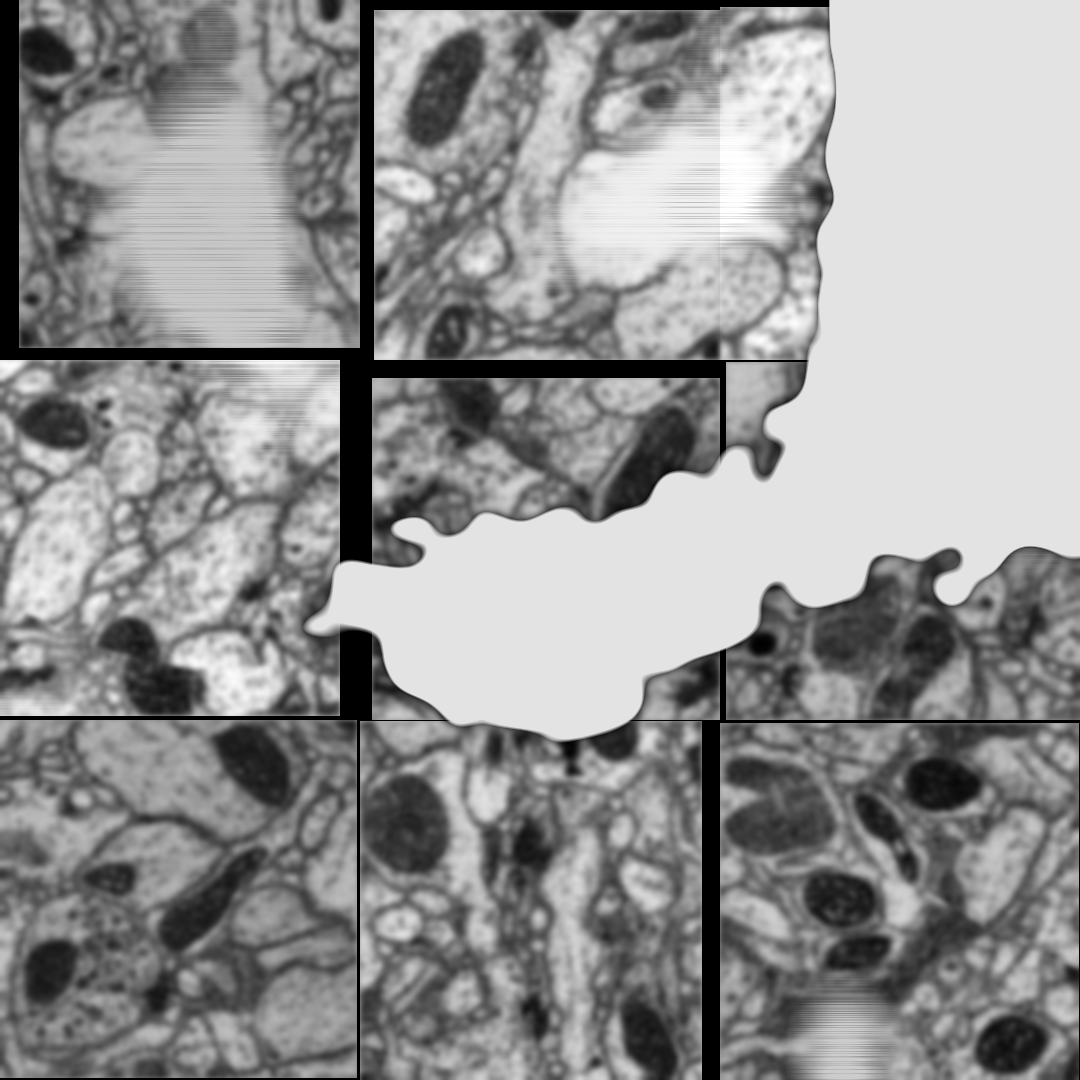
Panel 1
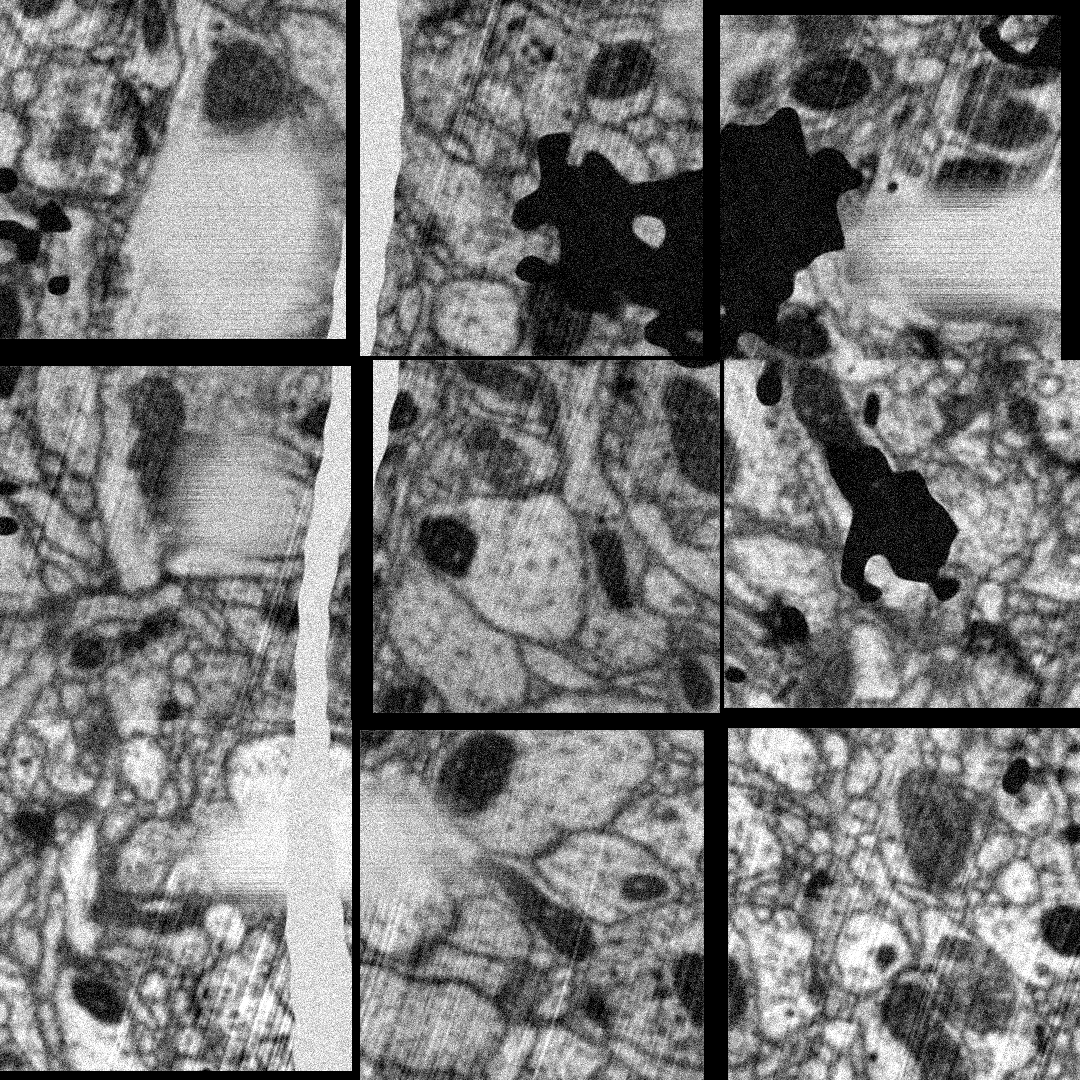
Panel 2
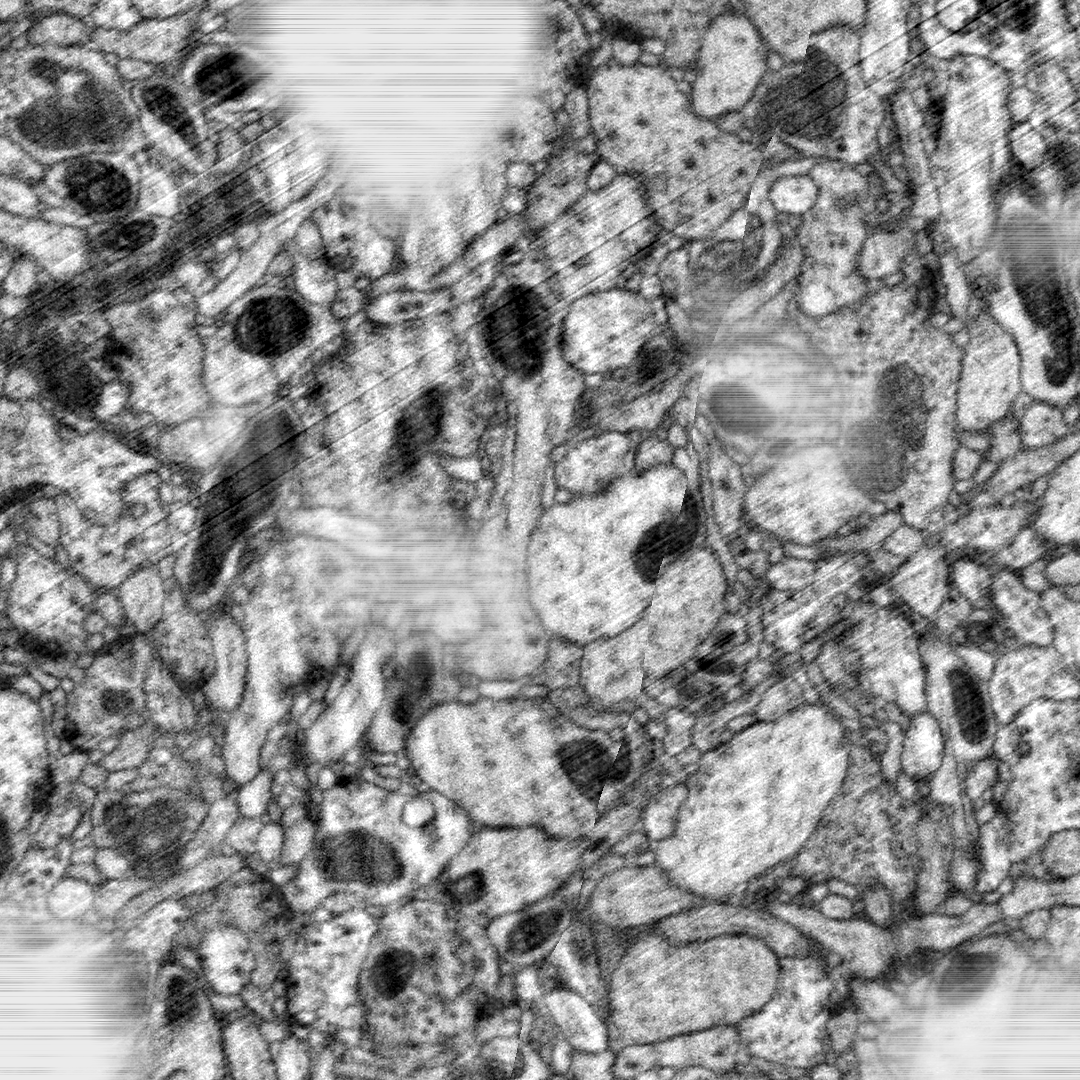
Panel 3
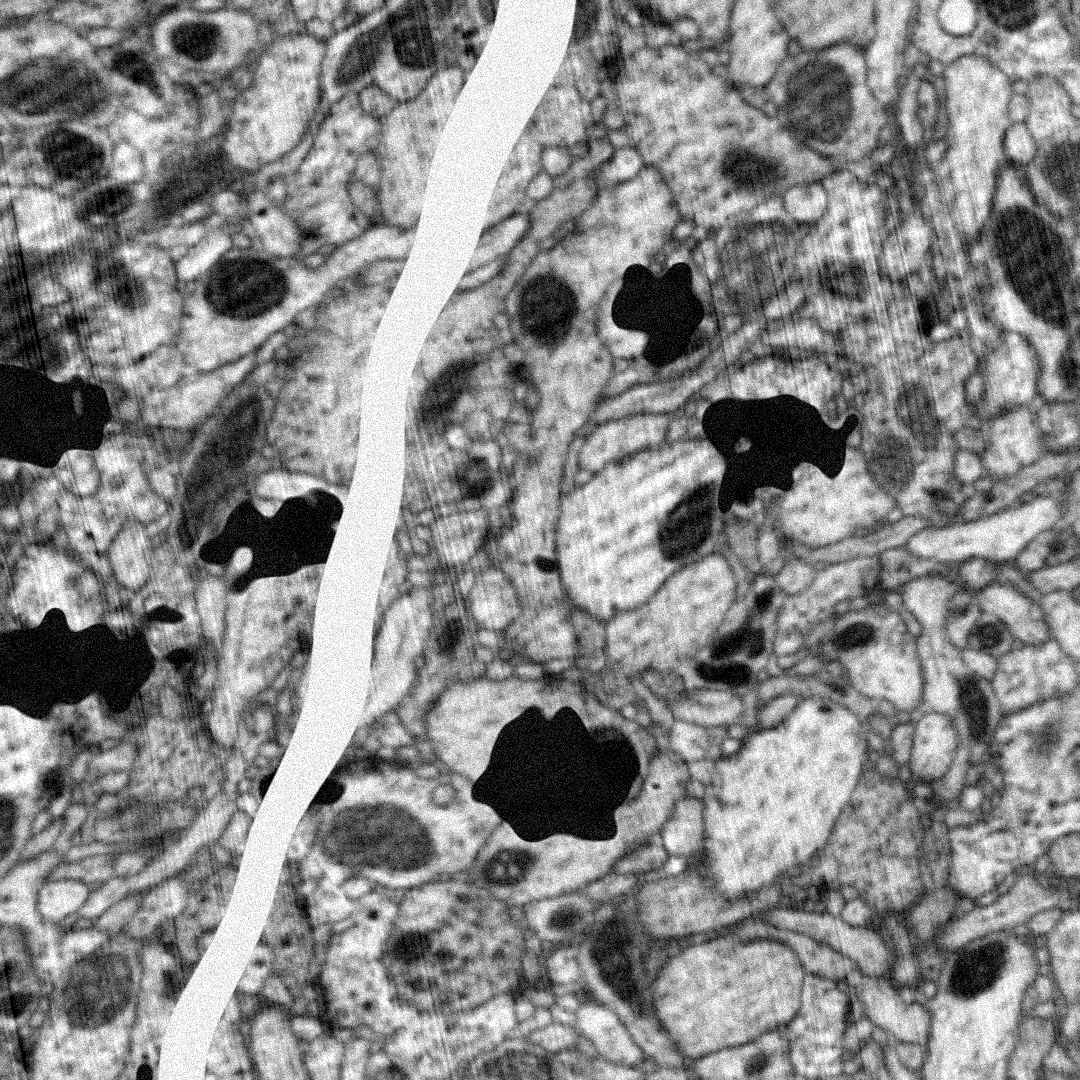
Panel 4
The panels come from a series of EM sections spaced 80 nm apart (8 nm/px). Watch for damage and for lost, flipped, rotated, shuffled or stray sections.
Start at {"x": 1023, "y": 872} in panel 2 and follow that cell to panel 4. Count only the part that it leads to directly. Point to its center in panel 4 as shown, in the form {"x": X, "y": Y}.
{"x": 60, "y": 899}

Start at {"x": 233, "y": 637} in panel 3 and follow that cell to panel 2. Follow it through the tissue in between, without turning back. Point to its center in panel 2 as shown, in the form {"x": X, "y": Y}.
{"x": 876, "y": 679}

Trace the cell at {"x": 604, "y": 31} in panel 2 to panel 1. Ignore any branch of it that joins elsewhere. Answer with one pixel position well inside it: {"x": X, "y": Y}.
{"x": 36, "y": 380}

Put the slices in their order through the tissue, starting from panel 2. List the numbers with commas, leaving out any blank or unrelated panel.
2, 1, 3, 4

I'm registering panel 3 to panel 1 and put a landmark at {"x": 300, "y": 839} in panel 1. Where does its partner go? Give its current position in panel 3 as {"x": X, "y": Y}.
{"x": 651, "y": 823}

